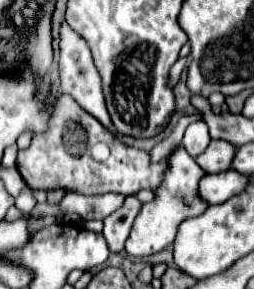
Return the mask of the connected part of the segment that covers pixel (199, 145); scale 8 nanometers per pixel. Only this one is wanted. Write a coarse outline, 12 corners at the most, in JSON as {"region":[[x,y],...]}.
{"region":[[194,122],[186,128],[182,146],[196,158],[210,144],[208,126]]}

